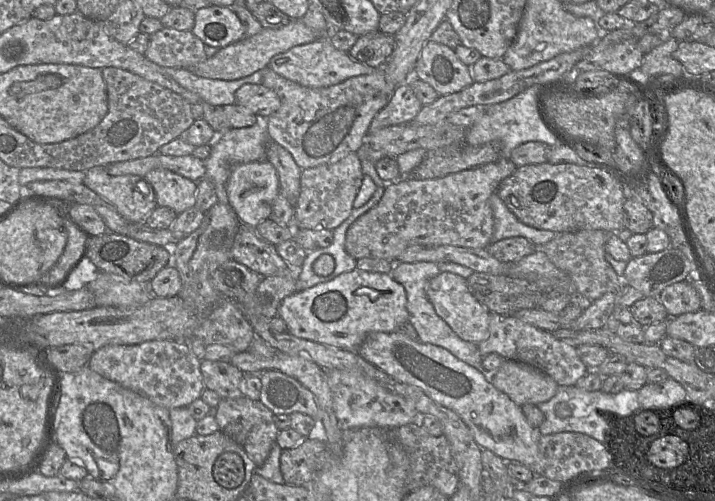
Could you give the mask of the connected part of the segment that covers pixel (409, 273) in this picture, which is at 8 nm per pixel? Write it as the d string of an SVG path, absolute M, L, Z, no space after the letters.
M396 262L389 275L403 285L407 295L407 310L409 313L409 322L416 329L420 341L443 347L451 352L455 357L482 372L490 382L490 373L482 366L482 356L478 344L461 339L451 327L436 313L433 304L430 302L426 286L430 279L437 276L442 271L438 265L433 262Z

